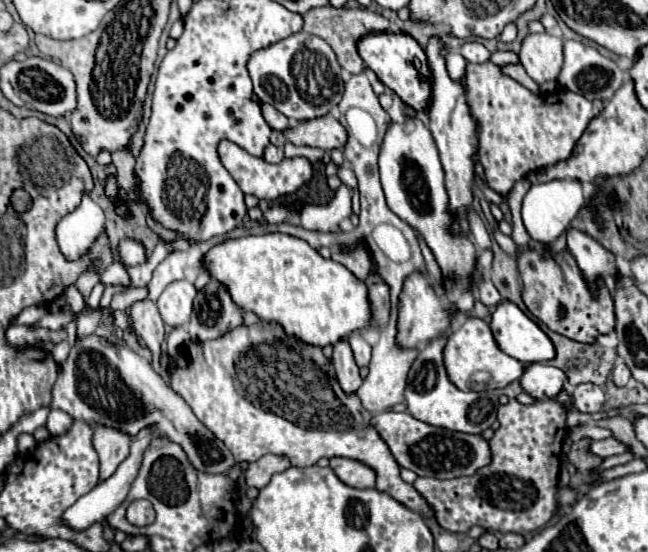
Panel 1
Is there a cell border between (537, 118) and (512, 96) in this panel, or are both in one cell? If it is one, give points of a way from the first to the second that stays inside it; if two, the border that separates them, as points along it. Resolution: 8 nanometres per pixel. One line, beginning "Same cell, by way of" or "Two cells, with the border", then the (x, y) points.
Same cell, by way of (521, 106)

